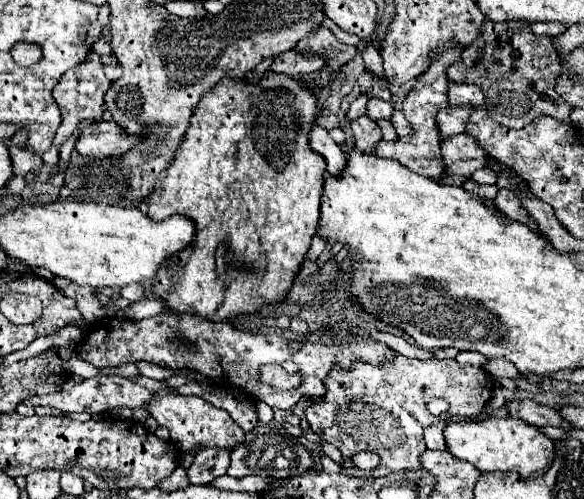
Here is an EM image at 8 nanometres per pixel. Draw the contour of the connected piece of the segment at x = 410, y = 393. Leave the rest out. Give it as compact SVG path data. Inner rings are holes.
M395 352L395 356L391 358L391 362L383 362L383 364L369 364L365 360L355 360L351 368L343 368L343 366L333 366L331 372L325 378L325 394L321 400L311 400L311 404L305 408L305 416L307 422L311 426L313 432L317 432L323 440L331 442L333 446L337 446L343 454L343 462L351 466L351 456L361 452L361 450L369 450L381 456L381 464L379 464L379 476L397 472L397 470L415 470L419 468L419 456L425 452L425 440L423 440L423 430L427 426L431 426L435 420L435 416L431 416L425 408L425 404L439 396L448 401L450 407L446 413L446 417L453 415L460 416L477 416L485 402L491 398L493 394L493 378L489 378L489 374L483 368L473 368L473 366L461 366L455 360L413 360L407 358L399 352Z

